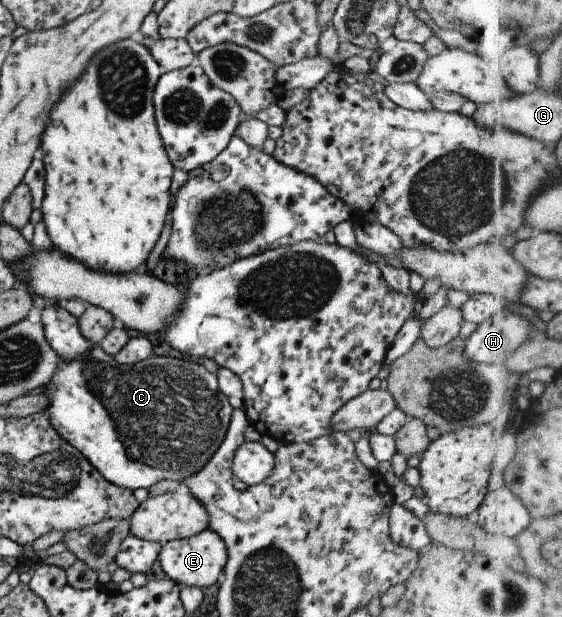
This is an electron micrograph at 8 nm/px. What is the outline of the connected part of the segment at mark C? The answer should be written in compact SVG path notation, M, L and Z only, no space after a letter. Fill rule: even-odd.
M95 343L89 345L87 350L70 359L61 359L58 357L58 365L48 383L45 383L44 397L48 402L44 408L51 428L63 439L66 440L77 452L80 452L94 467L97 472L111 484L115 486L129 489L145 488L148 490L155 483L161 481L171 481L181 483L188 478L189 475L196 473L221 444L224 434L228 429L229 419L231 418L233 408L228 403L225 395L219 390L216 376L209 373L201 364L189 362L181 358L171 358L169 356L151 356L132 365L119 364L114 357L109 356L103 349Z

